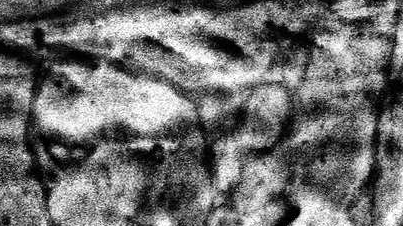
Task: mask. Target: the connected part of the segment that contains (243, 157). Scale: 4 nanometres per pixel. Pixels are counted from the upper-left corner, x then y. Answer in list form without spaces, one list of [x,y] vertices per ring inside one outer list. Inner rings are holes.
[[[275,84],[262,85],[246,98],[246,101],[248,100],[247,114],[244,115],[239,130],[229,137],[221,138],[216,143],[215,150],[213,148],[210,150],[209,164],[216,194],[234,194],[235,188],[241,183],[241,175],[248,161],[258,154],[271,152],[288,132],[289,122],[292,120],[291,97],[293,101],[293,93]]]

